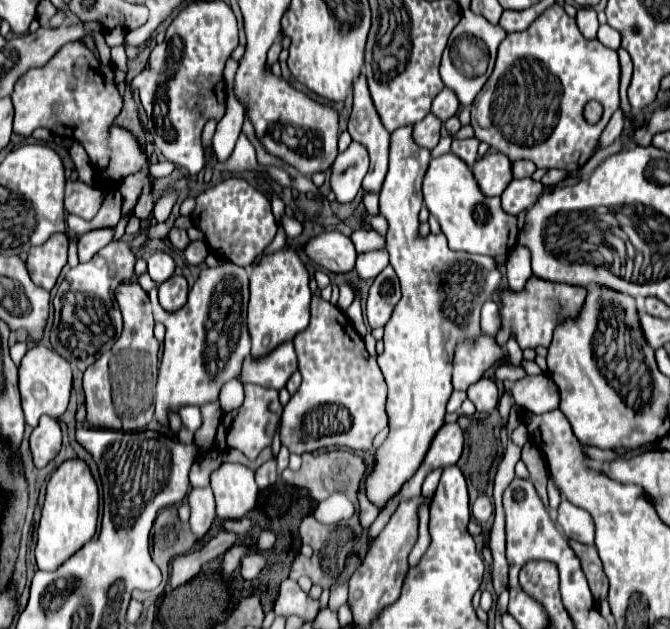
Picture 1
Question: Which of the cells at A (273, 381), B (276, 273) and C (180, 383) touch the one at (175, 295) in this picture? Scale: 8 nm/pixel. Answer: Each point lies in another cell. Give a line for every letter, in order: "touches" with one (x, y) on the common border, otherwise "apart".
A: apart
B: apart
C: touches (170, 311)

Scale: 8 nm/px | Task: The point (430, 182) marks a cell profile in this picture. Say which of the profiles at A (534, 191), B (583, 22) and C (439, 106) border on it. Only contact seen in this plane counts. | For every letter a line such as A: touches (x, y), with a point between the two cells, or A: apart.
A: touches (503, 209)
B: apart
C: apart

